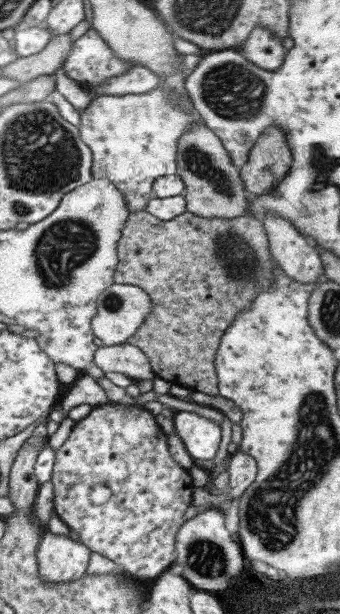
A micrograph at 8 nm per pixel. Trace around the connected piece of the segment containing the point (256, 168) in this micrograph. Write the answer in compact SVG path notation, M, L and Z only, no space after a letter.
M278 125L268 127L252 148L248 162L240 168L247 192L252 192L254 195L272 194L286 178L293 160L293 152L287 143L284 131Z

